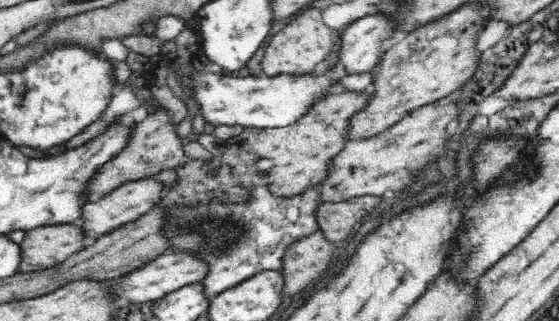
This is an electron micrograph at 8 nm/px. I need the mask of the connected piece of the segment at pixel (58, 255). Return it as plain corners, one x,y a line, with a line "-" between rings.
78,223
38,227
25,233
20,247
18,273
41,271
64,262
89,243

